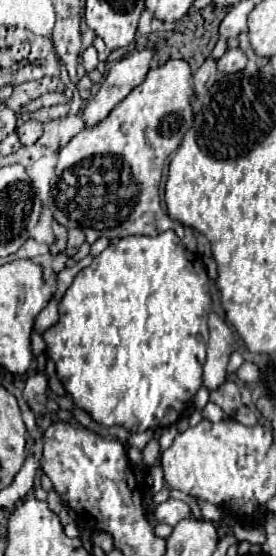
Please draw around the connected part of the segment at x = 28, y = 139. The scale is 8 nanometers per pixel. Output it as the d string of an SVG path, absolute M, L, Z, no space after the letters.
M26 120L26 122L20 124L16 134L18 134L18 138L20 138L20 142L24 146L30 146L30 144L34 144L42 136L42 124L36 122L36 120Z

